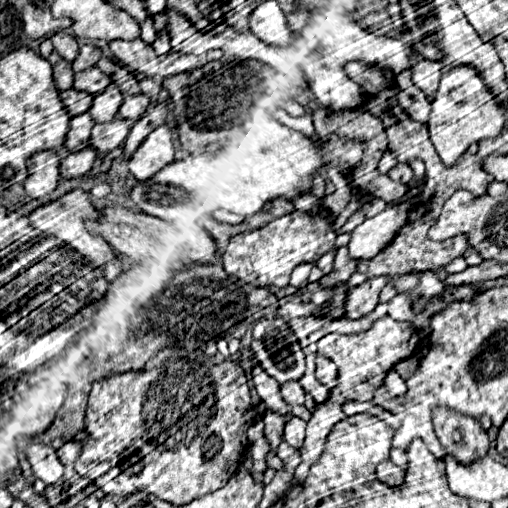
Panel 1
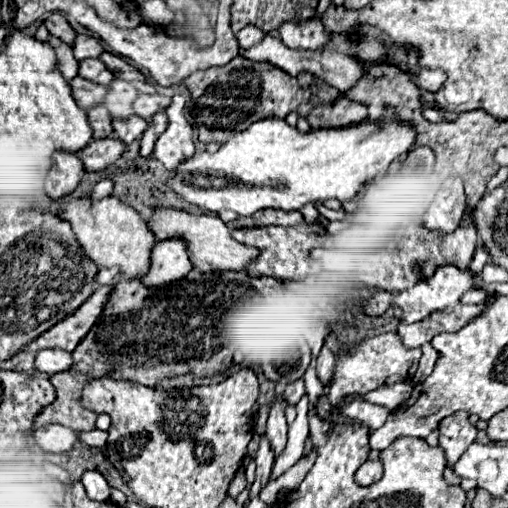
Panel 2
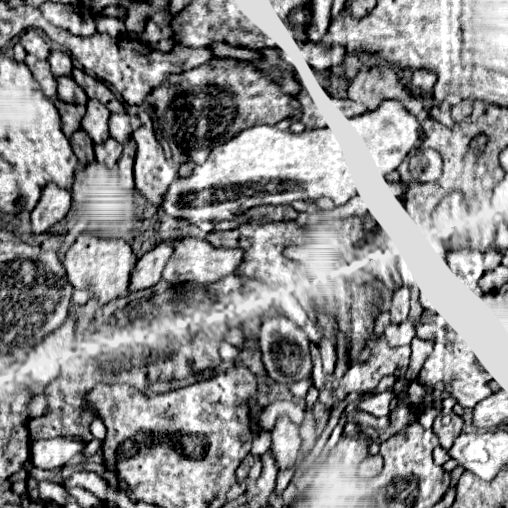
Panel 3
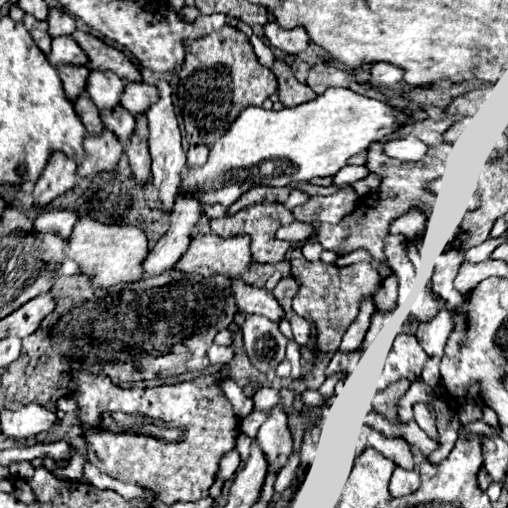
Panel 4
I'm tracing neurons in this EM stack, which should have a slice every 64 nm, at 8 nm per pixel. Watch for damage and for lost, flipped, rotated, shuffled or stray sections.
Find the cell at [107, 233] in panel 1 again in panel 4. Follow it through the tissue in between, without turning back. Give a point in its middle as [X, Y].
[209, 255]

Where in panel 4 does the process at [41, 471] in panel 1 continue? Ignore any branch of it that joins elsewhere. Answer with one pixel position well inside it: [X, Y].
[32, 420]

